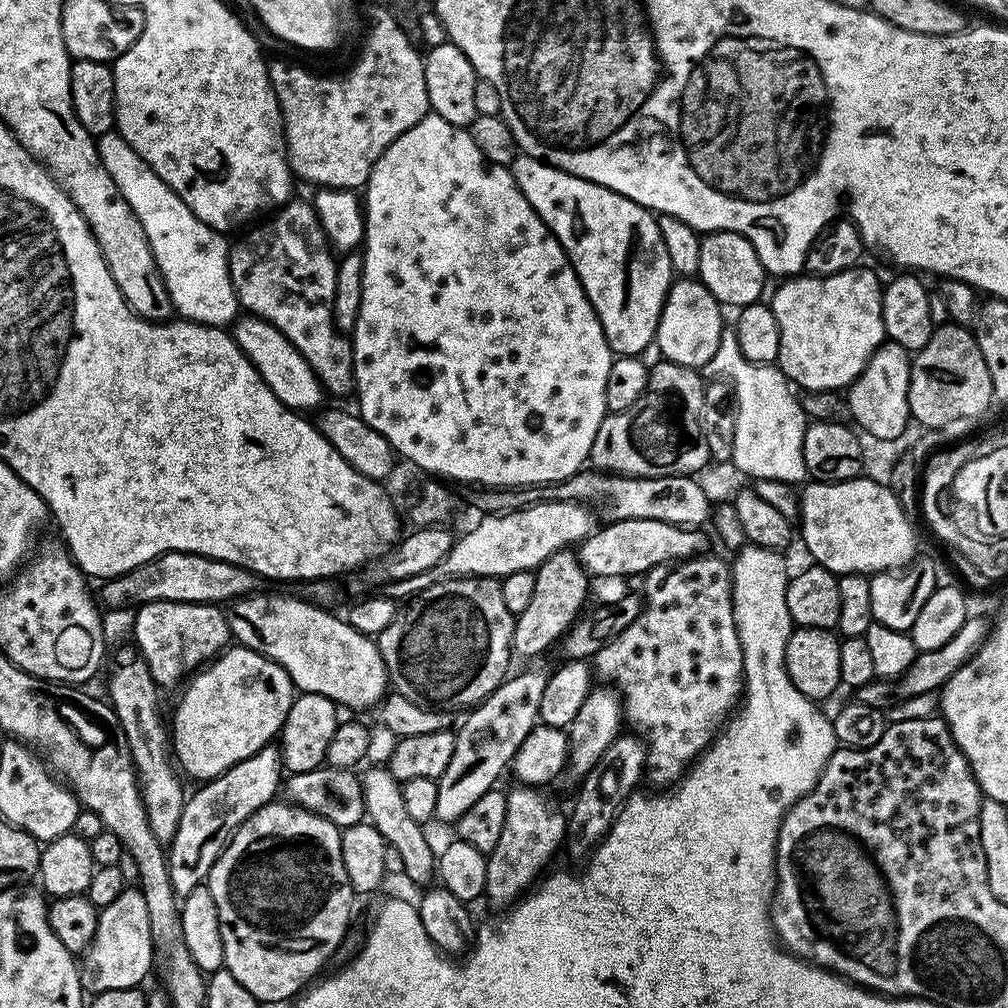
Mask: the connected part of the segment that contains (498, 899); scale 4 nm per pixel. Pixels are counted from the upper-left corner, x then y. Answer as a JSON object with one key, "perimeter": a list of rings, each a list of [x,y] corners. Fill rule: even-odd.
{"perimeter":[[[515,786],[506,792],[506,822],[494,850],[487,853],[484,896],[496,904],[511,905],[541,879],[552,855],[566,840],[566,816],[559,812],[536,786]]]}

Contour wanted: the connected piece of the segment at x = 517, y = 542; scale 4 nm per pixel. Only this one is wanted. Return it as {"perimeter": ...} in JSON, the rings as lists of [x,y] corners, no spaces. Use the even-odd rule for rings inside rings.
{"perimeter":[[[541,500],[539,504],[529,504],[527,508],[519,508],[513,512],[501,512],[499,514],[488,514],[476,524],[464,537],[457,539],[452,545],[452,549],[446,554],[446,558],[436,568],[426,570],[414,578],[396,580],[393,584],[383,585],[383,595],[397,602],[407,601],[416,595],[417,592],[426,590],[431,584],[436,584],[442,579],[453,576],[491,576],[493,578],[503,578],[510,574],[516,574],[518,570],[527,572],[539,568],[542,562],[546,562],[556,552],[571,549],[579,545],[593,532],[591,507],[577,504],[574,500]]]}

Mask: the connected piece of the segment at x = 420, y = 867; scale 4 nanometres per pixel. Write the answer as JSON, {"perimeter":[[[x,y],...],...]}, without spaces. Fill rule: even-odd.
{"perimeter":[[[380,766],[370,769],[366,774],[363,773],[360,776],[360,786],[364,795],[367,823],[376,827],[378,834],[382,834],[382,838],[388,843],[388,847],[402,854],[403,875],[409,876],[416,884],[427,885],[437,875],[438,856],[435,851],[432,853],[432,844],[424,833],[425,829],[416,824],[414,818],[410,818],[410,813],[406,810],[406,802],[402,802],[401,781],[395,780],[388,773],[387,767]]]}

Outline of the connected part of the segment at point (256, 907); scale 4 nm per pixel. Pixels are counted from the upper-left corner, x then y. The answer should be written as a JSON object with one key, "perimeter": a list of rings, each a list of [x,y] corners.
{"perimeter":[[[273,802],[262,806],[250,818],[246,818],[242,826],[236,828],[236,832],[229,838],[227,846],[222,850],[218,862],[214,862],[206,881],[206,886],[210,890],[210,898],[214,898],[214,906],[218,906],[218,922],[222,930],[222,946],[224,947],[224,967],[230,974],[234,974],[234,978],[238,978],[238,982],[242,982],[242,986],[246,986],[246,990],[250,990],[250,994],[254,994],[256,1000],[265,1005],[276,1004],[279,1000],[290,999],[291,1001],[297,994],[303,993],[321,975],[320,967],[335,954],[336,947],[343,942],[344,935],[348,932],[348,923],[352,920],[352,899],[354,899],[352,887],[346,878],[346,866],[342,866],[341,829],[331,824],[326,818],[299,808],[297,804],[280,803]]]}

